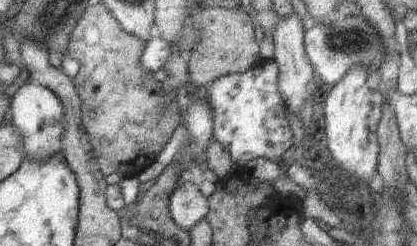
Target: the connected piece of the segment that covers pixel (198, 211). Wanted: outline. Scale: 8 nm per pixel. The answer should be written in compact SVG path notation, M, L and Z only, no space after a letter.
M189 179L181 181L169 198L171 217L179 227L186 230L205 218L208 208L207 198Z

